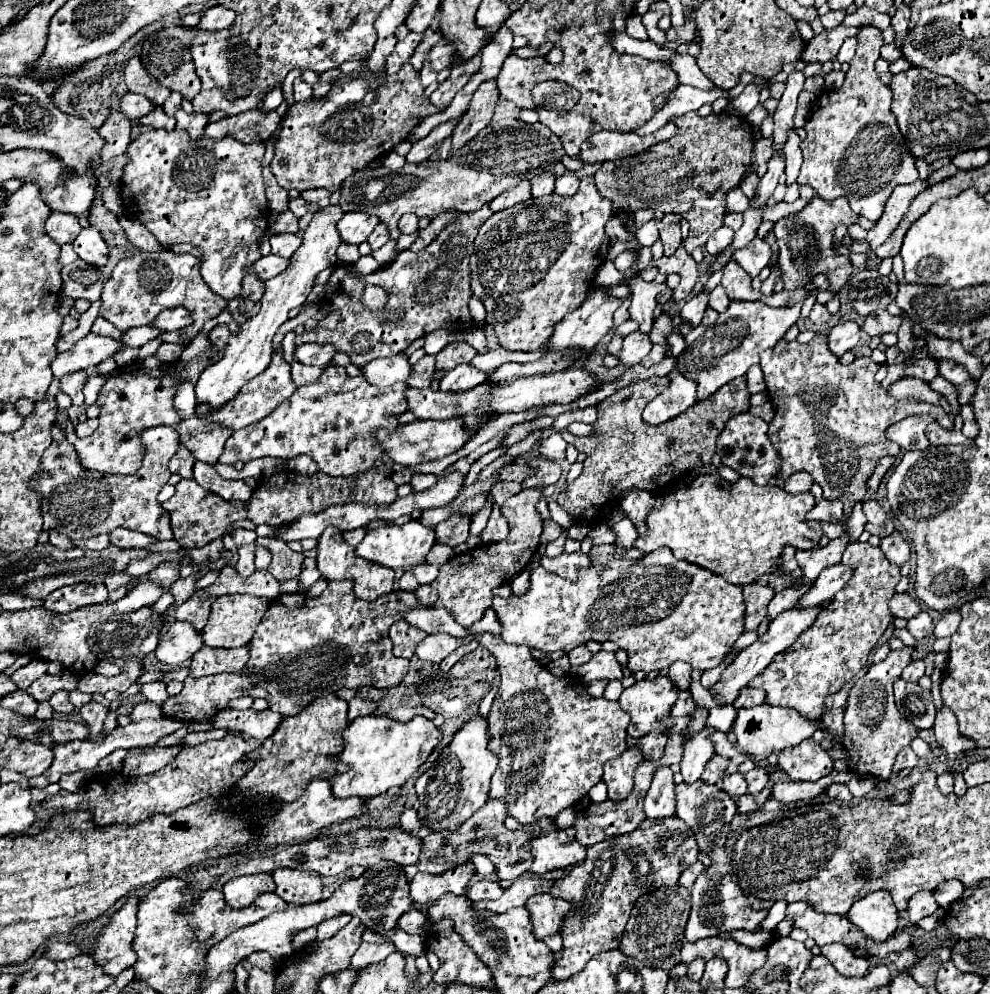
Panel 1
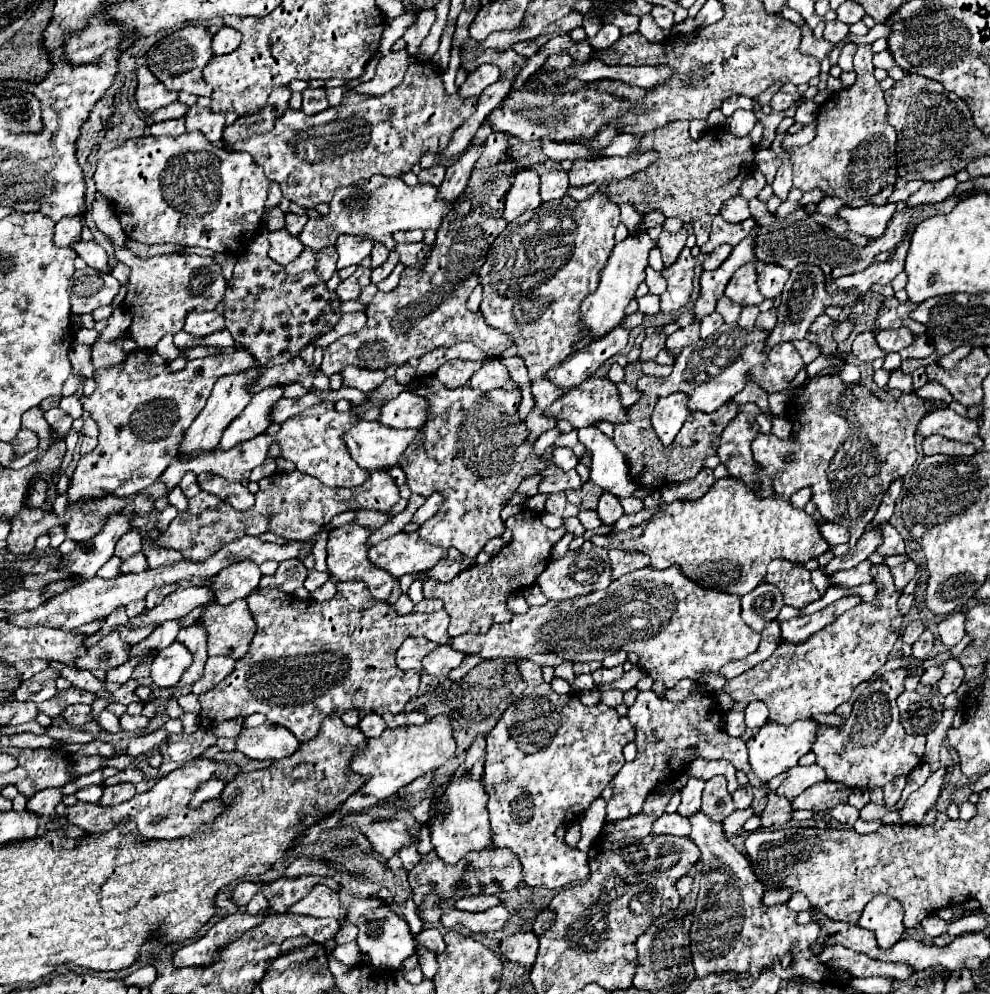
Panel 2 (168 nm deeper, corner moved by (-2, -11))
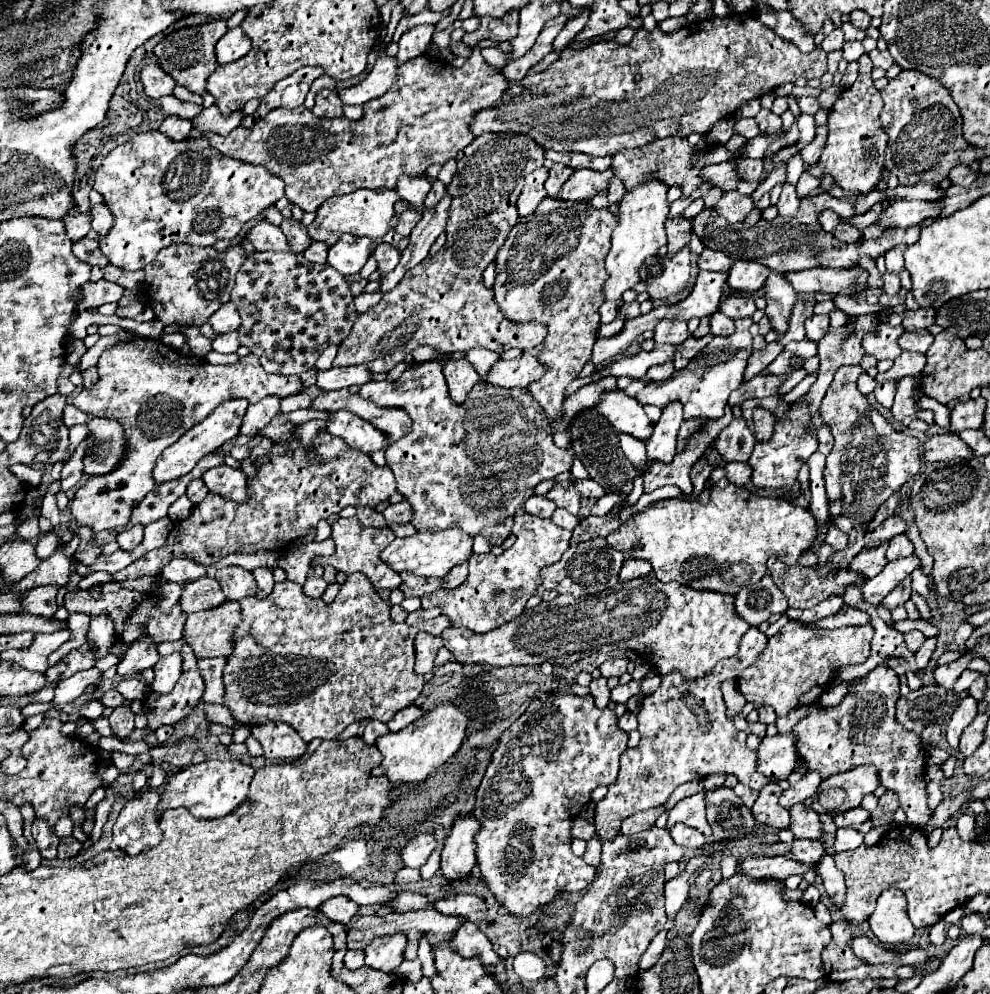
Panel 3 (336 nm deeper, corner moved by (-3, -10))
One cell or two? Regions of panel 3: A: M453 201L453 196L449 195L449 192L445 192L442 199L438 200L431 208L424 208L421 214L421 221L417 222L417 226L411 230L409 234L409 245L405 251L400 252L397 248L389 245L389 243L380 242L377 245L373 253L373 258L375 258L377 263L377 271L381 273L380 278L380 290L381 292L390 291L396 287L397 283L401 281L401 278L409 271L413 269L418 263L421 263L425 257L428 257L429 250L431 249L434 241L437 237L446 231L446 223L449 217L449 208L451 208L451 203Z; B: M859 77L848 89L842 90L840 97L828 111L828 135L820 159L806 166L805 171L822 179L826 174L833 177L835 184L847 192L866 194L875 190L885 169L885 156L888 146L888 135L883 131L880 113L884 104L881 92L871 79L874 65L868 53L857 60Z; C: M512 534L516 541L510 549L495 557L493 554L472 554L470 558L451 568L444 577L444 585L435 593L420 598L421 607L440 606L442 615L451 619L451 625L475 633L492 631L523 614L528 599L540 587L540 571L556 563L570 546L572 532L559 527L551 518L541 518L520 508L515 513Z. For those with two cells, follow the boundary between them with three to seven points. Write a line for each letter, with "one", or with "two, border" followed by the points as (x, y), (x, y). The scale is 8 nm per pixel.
A: two, border (402, 252), (398, 262), (392, 269), (381, 274)
B: one
C: two, border (468, 560), (466, 577), (454, 587), (442, 588)

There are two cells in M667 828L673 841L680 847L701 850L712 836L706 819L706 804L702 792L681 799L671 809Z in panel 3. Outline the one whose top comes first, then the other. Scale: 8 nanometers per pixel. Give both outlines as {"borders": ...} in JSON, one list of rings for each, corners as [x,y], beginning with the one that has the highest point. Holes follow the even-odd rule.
{"borders":[[[[702,792],[681,799],[668,812],[667,828],[673,827],[675,823],[683,823],[695,830],[702,831],[706,839],[711,839],[712,829],[706,819],[706,804]]],[[[675,823],[673,827],[668,828],[669,834],[673,838],[673,841],[680,845],[680,847],[701,850],[706,845],[708,839],[702,831],[695,830],[683,823]]]]}

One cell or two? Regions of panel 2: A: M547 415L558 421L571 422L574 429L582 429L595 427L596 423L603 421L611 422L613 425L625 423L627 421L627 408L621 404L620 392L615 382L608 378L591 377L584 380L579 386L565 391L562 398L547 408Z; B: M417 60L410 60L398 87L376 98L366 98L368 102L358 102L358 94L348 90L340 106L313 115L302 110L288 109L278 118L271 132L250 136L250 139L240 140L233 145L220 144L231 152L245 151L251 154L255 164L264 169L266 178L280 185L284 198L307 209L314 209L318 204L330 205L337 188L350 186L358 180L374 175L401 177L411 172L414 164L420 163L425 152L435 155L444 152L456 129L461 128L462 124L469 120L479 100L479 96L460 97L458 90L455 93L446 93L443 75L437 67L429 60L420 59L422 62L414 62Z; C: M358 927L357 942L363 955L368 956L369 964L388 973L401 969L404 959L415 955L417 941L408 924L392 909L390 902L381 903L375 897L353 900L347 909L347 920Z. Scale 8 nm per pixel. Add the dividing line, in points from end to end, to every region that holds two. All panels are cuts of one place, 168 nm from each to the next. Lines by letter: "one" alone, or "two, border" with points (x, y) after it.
A: one
B: one
C: one

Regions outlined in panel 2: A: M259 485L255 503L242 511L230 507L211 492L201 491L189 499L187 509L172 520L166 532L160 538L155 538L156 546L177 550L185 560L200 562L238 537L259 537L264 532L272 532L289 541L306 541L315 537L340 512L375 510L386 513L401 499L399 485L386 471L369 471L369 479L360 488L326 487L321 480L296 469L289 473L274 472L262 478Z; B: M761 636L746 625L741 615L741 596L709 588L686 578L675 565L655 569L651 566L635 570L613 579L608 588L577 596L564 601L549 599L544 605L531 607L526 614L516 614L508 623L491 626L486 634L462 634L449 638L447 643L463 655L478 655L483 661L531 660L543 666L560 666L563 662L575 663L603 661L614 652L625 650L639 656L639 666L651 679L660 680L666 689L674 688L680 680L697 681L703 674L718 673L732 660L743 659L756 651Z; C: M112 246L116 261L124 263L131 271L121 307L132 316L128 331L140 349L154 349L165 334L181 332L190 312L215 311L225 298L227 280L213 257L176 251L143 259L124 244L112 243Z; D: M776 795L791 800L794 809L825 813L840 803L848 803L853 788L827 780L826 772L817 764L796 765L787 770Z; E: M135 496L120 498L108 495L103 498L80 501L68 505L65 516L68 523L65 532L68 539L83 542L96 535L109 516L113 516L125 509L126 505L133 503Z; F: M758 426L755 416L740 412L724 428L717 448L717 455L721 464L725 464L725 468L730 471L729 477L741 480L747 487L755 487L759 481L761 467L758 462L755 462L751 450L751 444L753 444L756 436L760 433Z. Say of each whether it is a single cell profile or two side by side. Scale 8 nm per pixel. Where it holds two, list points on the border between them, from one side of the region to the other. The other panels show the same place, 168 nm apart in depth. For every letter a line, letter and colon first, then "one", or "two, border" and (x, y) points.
A: one
B: one
C: one
D: two, border (826, 779), (810, 785), (791, 800)
E: one
F: one

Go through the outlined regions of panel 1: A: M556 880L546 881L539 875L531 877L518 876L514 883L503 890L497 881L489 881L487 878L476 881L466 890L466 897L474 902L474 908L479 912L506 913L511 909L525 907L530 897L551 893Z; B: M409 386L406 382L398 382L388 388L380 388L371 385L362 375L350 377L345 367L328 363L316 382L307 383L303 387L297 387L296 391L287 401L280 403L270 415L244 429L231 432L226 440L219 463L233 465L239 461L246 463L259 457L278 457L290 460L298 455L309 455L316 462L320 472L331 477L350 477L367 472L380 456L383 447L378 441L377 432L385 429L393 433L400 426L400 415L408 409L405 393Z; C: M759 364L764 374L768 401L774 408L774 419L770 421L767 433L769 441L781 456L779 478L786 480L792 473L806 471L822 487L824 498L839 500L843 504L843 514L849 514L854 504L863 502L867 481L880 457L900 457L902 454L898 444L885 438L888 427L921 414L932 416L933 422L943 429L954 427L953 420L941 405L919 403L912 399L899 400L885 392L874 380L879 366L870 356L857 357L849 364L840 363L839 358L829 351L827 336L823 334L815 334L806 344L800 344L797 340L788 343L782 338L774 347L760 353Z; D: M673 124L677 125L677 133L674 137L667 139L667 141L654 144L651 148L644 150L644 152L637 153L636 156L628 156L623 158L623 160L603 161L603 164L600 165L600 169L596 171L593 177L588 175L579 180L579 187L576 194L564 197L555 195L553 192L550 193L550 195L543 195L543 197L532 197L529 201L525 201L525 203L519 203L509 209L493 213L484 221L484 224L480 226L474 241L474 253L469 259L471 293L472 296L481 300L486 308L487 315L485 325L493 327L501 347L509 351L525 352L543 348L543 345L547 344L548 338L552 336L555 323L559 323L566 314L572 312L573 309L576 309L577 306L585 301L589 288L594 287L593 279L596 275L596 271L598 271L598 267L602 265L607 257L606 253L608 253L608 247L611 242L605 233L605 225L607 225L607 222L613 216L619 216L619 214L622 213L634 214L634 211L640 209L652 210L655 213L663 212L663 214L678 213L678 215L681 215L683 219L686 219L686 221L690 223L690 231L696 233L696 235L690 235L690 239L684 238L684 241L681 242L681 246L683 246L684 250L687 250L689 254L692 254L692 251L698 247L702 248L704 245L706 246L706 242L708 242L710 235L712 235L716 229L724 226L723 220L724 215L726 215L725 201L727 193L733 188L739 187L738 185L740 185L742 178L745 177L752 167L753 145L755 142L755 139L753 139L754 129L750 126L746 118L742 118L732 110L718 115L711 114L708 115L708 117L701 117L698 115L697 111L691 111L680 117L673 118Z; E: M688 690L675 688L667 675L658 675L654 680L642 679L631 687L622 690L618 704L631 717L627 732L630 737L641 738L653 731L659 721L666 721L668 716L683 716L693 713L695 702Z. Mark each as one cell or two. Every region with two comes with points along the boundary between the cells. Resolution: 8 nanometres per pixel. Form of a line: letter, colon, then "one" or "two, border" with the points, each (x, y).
A: two, border (504, 890), (497, 898), (479, 900), (474, 903)
B: one
C: one
D: two, border (593, 176), (595, 187), (611, 203), (613, 215)
E: two, border (677, 688), (676, 700), (670, 710), (671, 715)

